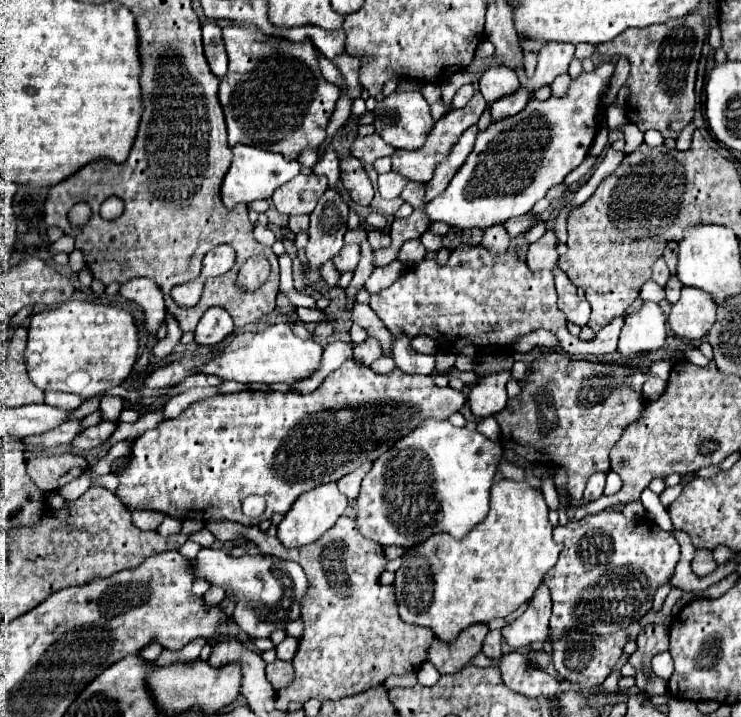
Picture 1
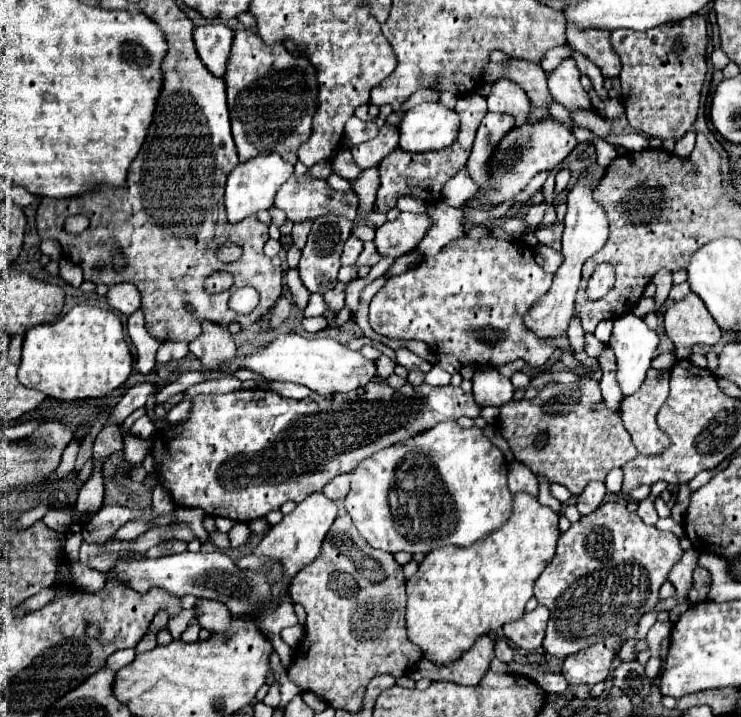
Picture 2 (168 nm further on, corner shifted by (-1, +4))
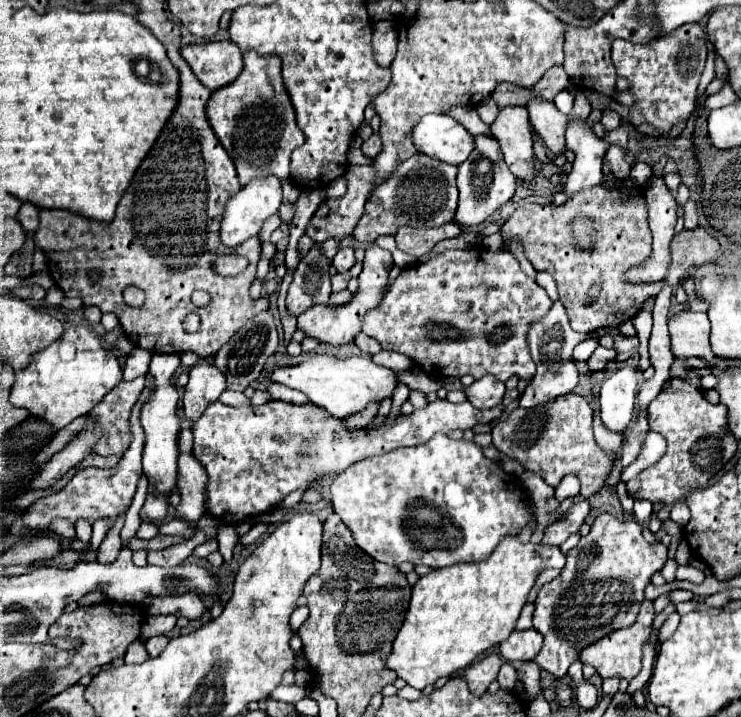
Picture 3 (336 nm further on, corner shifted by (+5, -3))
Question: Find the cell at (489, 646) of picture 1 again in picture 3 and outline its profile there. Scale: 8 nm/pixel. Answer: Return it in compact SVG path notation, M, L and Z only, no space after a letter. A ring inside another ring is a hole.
M505 662L503 666L501 666L501 670L499 670L499 678L497 678L497 682L501 684L501 690L513 690L515 688L515 680L517 680L517 672L515 672L515 668L509 664L509 662Z

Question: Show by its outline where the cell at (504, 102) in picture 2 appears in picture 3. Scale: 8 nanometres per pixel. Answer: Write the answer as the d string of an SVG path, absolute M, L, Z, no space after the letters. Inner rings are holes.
M519 106L501 108L495 124L491 126L491 132L497 138L503 158L515 178L525 184L533 184L537 168L527 110Z

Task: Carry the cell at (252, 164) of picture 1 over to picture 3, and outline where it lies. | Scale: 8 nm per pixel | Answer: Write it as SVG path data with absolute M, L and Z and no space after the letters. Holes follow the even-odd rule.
M275 176L251 180L245 188L241 188L235 196L229 198L223 222L221 222L221 242L229 248L243 244L245 240L257 236L261 232L263 222L273 216L281 206L281 182Z

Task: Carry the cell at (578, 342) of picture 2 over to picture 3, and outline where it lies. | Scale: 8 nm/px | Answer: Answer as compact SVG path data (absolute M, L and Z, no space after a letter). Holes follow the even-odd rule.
M587 338L587 340L583 340L575 350L573 350L573 358L575 358L575 362L585 362L585 360L589 360L589 356L593 354L593 350L597 348L597 340L593 340L593 338Z

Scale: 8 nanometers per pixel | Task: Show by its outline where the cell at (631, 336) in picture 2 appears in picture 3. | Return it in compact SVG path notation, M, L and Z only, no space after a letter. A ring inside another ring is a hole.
M625 366L601 384L599 390L601 422L605 424L607 430L623 434L629 428L633 420L639 380L641 372L633 370L631 366Z

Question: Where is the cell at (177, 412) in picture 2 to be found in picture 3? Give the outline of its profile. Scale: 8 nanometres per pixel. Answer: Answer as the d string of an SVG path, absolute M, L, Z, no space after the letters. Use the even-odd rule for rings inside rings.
M195 364L189 370L189 384L183 394L183 410L189 420L199 420L207 410L207 404L219 400L225 390L225 378L213 364Z

